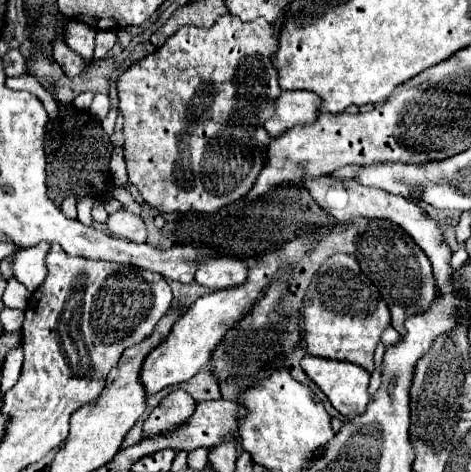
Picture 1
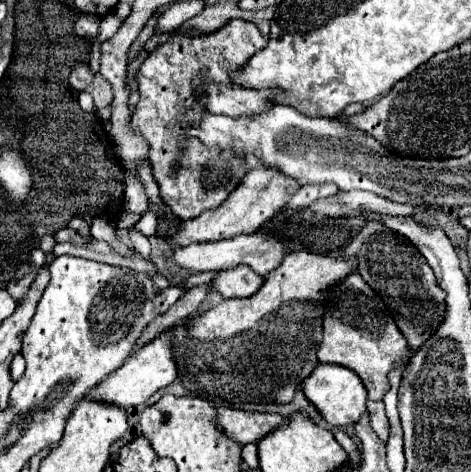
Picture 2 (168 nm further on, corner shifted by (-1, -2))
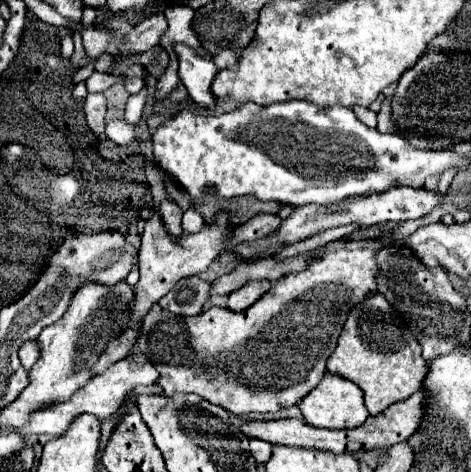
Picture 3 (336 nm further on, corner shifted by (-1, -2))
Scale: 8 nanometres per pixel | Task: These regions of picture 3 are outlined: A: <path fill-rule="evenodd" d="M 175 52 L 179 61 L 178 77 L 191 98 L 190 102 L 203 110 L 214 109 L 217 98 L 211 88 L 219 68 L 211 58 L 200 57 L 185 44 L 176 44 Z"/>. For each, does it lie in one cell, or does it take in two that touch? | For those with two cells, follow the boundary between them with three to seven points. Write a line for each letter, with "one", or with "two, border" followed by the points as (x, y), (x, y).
A: one

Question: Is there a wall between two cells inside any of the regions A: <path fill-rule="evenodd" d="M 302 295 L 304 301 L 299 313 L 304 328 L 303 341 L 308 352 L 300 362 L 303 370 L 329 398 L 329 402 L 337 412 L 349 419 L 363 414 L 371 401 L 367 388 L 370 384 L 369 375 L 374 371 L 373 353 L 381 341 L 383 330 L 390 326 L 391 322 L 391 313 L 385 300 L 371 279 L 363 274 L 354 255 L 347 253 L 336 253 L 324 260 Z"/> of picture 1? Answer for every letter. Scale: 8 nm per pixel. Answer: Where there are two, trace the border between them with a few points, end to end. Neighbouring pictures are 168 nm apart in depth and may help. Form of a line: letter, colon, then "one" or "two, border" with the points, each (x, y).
A: two, border (308, 353), (333, 361), (356, 363), (370, 372)

